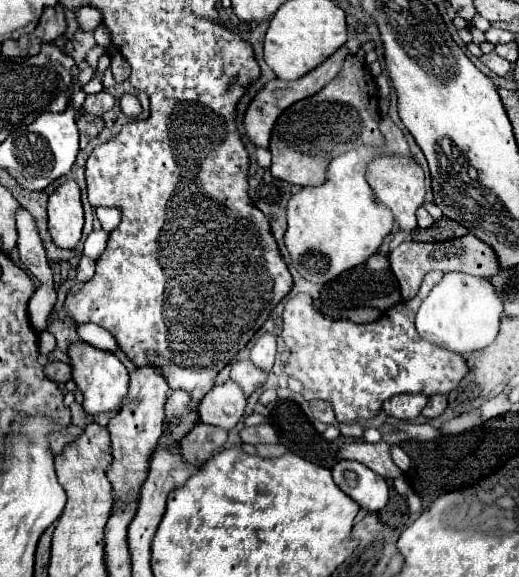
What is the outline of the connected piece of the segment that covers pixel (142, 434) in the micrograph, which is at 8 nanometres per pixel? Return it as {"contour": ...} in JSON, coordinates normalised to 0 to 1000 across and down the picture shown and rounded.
{"contour":[[[260,636],[252,650],[252,688],[260,688],[256,712],[229,712],[222,723],[214,723],[206,744],[214,750],[214,785],[218,802],[206,816],[206,827],[218,841],[218,882],[245,879],[268,865],[272,841],[283,830],[287,816],[287,795],[303,775],[306,757],[314,754],[314,702],[322,692],[322,681],[329,678],[310,643],[299,636]]]}

